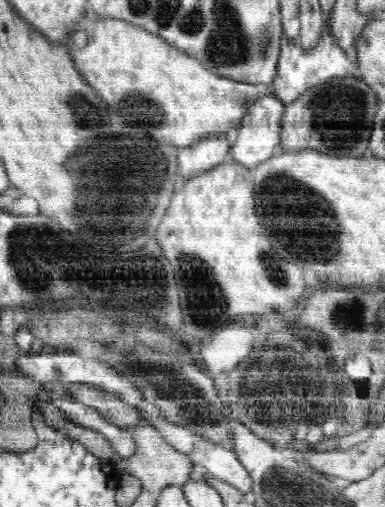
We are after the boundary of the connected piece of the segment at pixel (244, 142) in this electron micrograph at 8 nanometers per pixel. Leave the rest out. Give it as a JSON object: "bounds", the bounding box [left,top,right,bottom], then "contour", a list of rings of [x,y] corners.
{"bounds":[229,85,287,171],"contour":[[[268,85],[266,94],[262,98],[256,98],[256,102],[250,104],[248,112],[240,121],[235,143],[231,146],[229,160],[236,161],[240,165],[254,171],[261,163],[268,161],[277,153],[282,128],[282,117],[287,106],[273,95],[273,85]]]}

